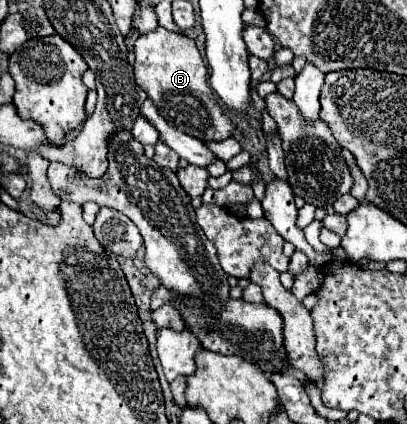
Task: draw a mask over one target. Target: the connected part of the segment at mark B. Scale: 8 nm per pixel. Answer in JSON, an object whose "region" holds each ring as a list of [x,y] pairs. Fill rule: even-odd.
{"region":[[[162,26],[142,34],[134,42],[136,64],[134,78],[138,86],[148,94],[148,98],[158,108],[160,116],[174,128],[196,136],[200,140],[224,140],[232,136],[232,122],[218,106],[218,100],[208,86],[206,66],[192,38],[170,32]]]}

